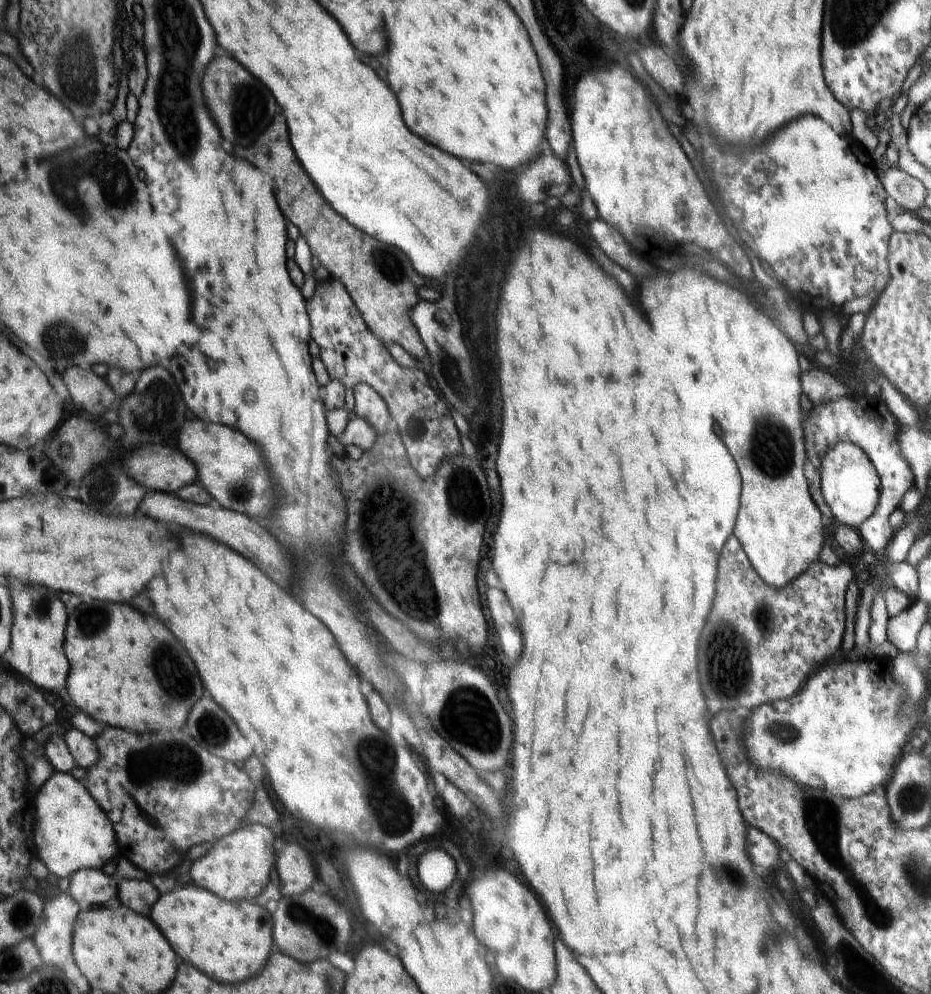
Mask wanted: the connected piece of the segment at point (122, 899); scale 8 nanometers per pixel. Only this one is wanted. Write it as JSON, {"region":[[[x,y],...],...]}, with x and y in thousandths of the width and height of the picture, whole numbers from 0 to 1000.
{"region":[[[132,883],[128,886],[127,893],[130,894],[127,897],[127,908],[143,914],[144,918],[153,919],[153,922],[162,922],[163,911],[173,900],[159,885]]]}

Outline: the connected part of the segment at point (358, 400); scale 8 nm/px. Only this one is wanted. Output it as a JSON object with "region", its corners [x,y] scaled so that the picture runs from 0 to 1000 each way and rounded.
{"region":[[[393,385],[379,390],[381,414],[389,423],[393,423],[405,437],[412,437],[419,420],[416,406],[410,399]]]}

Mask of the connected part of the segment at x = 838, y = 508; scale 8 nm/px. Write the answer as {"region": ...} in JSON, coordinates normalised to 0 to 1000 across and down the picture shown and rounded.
{"region":[[[904,443],[887,453],[880,474],[883,499],[892,509],[898,524],[907,529],[922,532],[926,525],[930,525],[939,517],[945,501],[946,485],[932,459],[919,447]]]}

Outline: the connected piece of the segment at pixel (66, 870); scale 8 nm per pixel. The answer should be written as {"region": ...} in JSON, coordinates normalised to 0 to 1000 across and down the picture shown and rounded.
{"region":[[[58,777],[41,793],[41,832],[38,844],[42,863],[52,873],[56,884],[75,883],[87,874],[108,874],[120,863],[128,864],[126,839],[121,827],[100,799],[76,779]]]}

